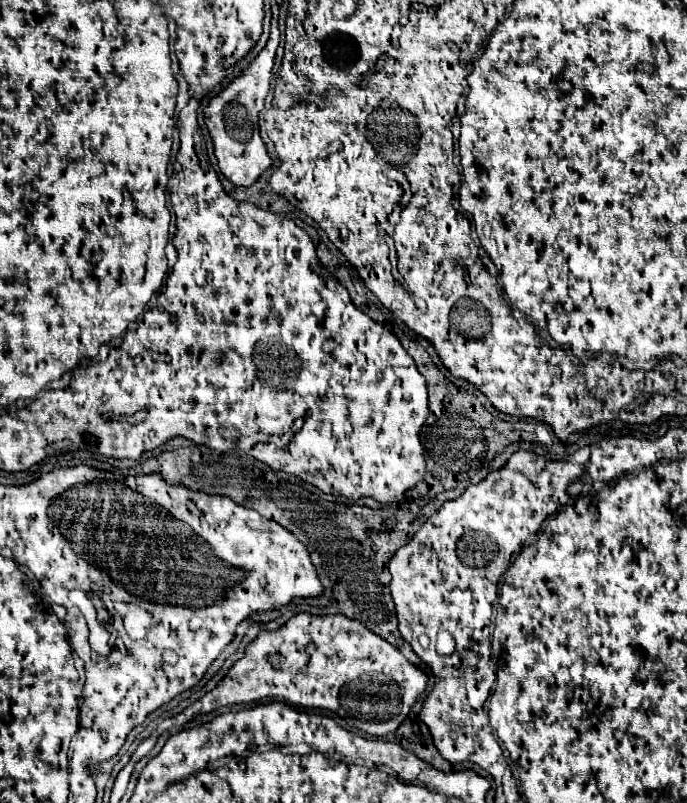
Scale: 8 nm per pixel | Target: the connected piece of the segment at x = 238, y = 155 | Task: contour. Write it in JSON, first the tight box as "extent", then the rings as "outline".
{"extent":[205,18,277,186],"outline":[[[273,18],[271,24],[271,36],[267,46],[259,52],[259,56],[245,68],[247,74],[237,76],[221,94],[217,94],[209,106],[205,108],[205,124],[209,128],[209,134],[213,138],[215,156],[219,160],[219,170],[223,176],[233,182],[235,186],[251,186],[259,180],[259,176],[271,168],[273,160],[259,136],[259,112],[263,110],[263,100],[269,92],[271,82],[271,70],[275,62],[275,50],[277,50],[277,18]]]}

